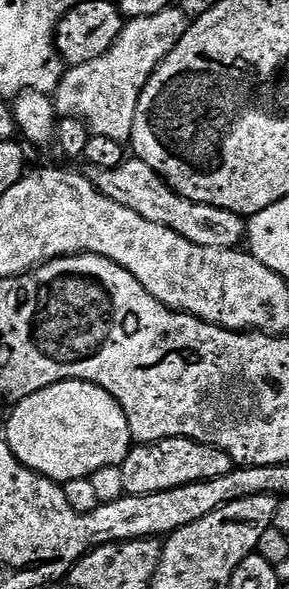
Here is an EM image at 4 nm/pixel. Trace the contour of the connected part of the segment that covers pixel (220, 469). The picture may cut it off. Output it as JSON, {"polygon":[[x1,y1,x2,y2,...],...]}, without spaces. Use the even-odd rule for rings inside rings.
{"polygon":[[184,438,131,447,128,458,120,465,127,496,156,494,172,490,176,486,188,486,192,482,224,478,224,474,228,474,235,466,234,460,228,454,224,454,224,450]]}

